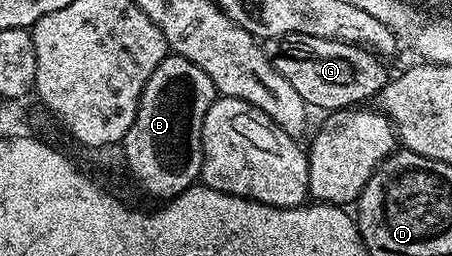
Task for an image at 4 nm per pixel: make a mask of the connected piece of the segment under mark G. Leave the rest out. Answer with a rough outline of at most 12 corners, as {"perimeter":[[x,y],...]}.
{"perimeter":[[290,33],[266,58],[307,106],[361,106],[386,86],[370,49]]}

